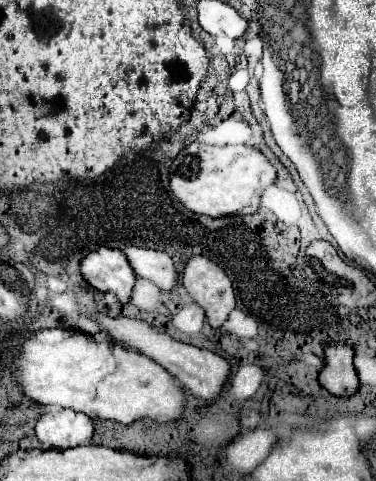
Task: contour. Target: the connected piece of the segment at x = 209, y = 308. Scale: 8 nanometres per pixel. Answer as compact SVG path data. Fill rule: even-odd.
M192 257L186 263L182 285L204 309L206 319L214 329L220 327L236 307L232 281L214 261L206 257Z

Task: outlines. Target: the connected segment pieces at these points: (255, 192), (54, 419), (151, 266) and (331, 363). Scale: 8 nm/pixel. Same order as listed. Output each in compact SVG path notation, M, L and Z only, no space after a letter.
M202 145L184 147L170 167L170 189L180 203L200 215L248 215L256 213L262 191L276 181L276 169L264 153L250 145Z
M50 409L36 423L36 437L52 449L90 445L94 423L84 413L72 409Z
M130 245L124 249L124 255L140 277L152 281L160 289L172 291L178 285L178 273L168 253Z
M330 343L324 347L326 365L320 371L320 385L338 397L352 397L360 389L358 375L352 365L354 349L348 343Z

